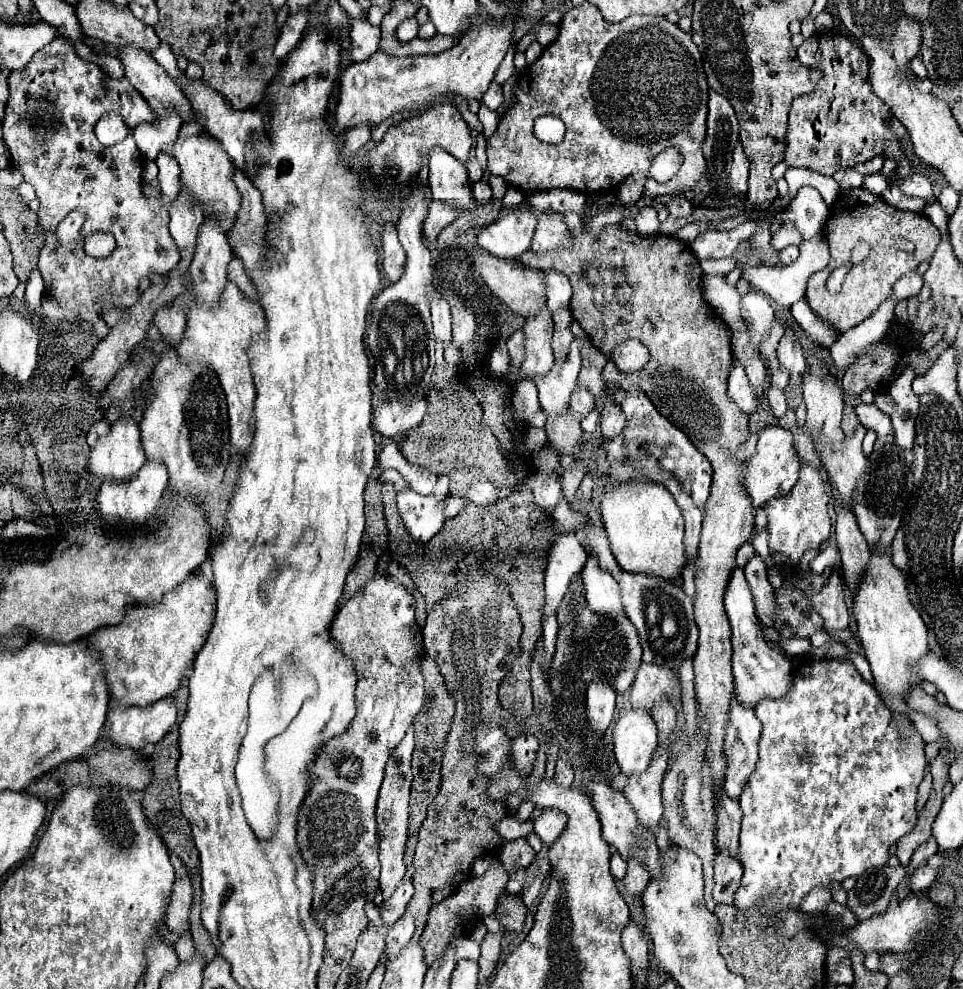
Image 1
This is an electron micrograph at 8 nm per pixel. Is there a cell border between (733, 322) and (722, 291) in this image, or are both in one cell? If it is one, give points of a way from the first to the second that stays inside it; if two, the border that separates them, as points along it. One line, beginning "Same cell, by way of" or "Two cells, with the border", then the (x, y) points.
Same cell, by way of (729, 307)

